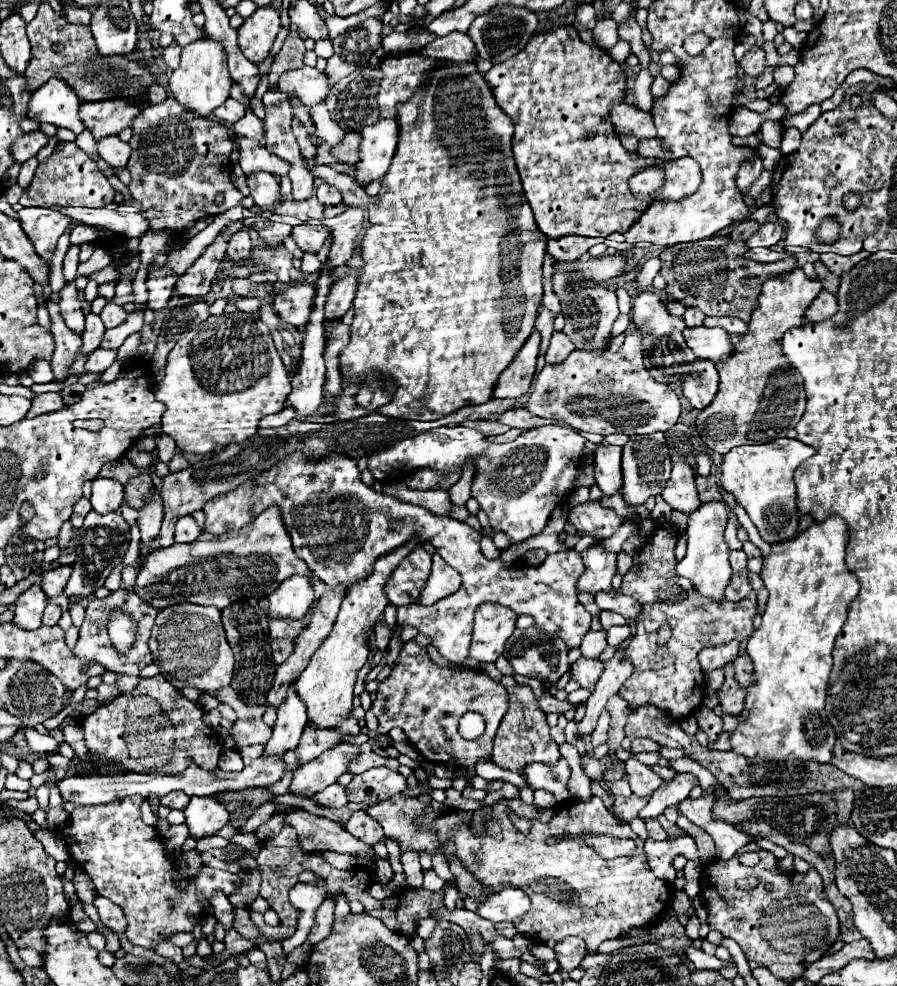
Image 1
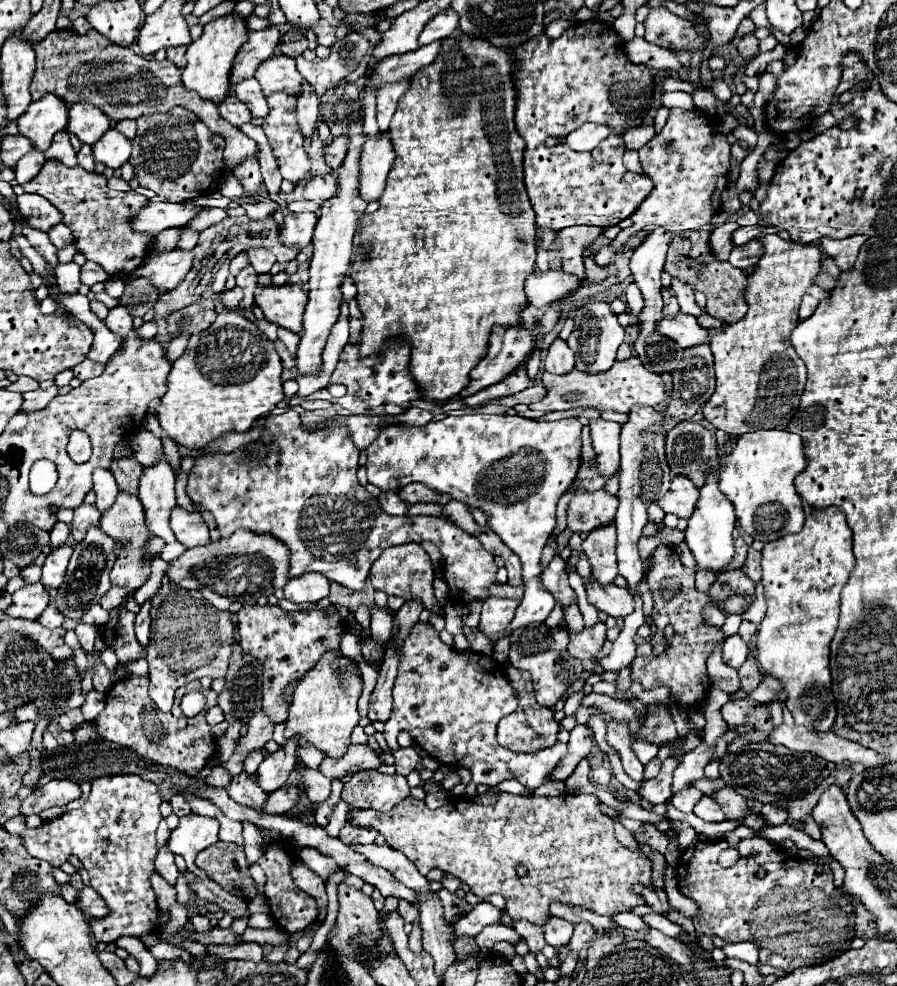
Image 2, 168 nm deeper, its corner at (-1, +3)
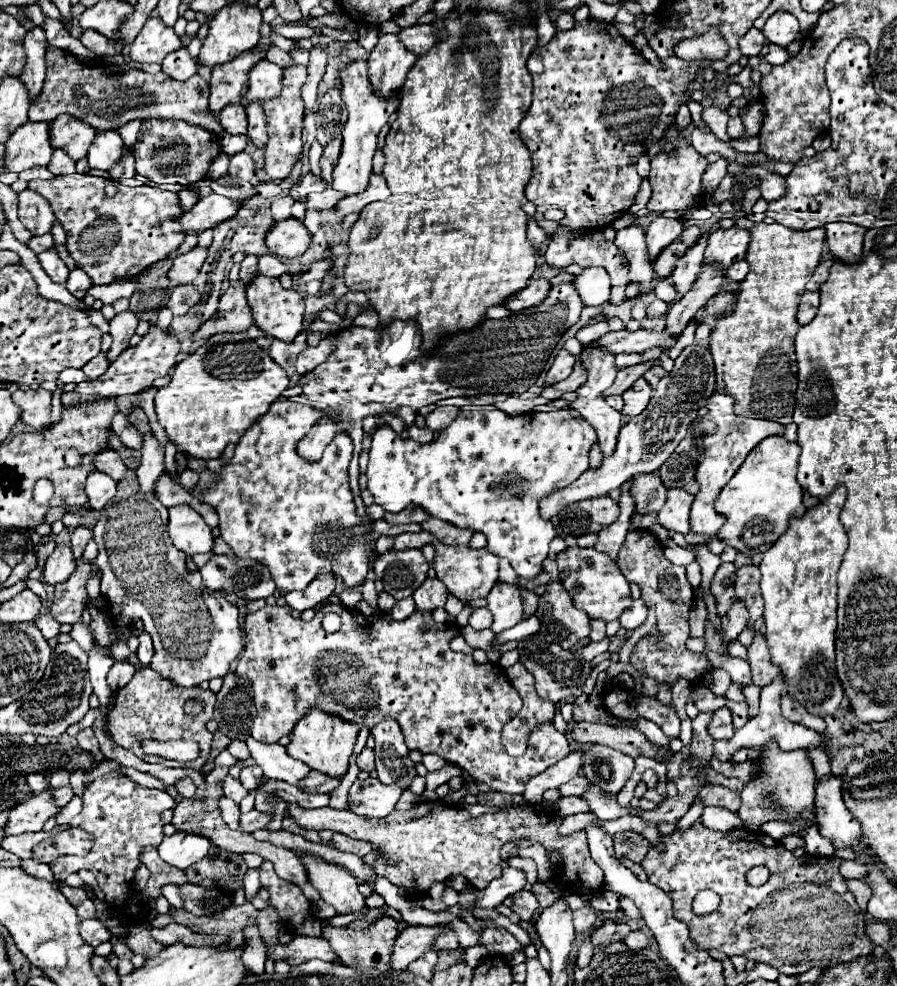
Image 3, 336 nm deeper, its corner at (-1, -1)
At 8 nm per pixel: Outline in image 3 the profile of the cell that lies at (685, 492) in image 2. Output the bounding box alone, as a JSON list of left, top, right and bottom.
[657,489,693,535]

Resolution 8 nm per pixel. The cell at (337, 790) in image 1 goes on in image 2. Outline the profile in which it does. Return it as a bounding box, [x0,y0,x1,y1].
[301,767,331,805]

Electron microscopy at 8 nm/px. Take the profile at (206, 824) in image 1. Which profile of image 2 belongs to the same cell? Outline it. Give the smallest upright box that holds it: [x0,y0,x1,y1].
[167,815,219,875]

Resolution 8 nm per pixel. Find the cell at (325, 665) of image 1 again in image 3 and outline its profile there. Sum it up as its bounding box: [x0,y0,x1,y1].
[287,709,359,777]

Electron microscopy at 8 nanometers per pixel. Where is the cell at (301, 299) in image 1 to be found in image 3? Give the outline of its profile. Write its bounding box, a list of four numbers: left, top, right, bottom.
[247,275,305,341]

